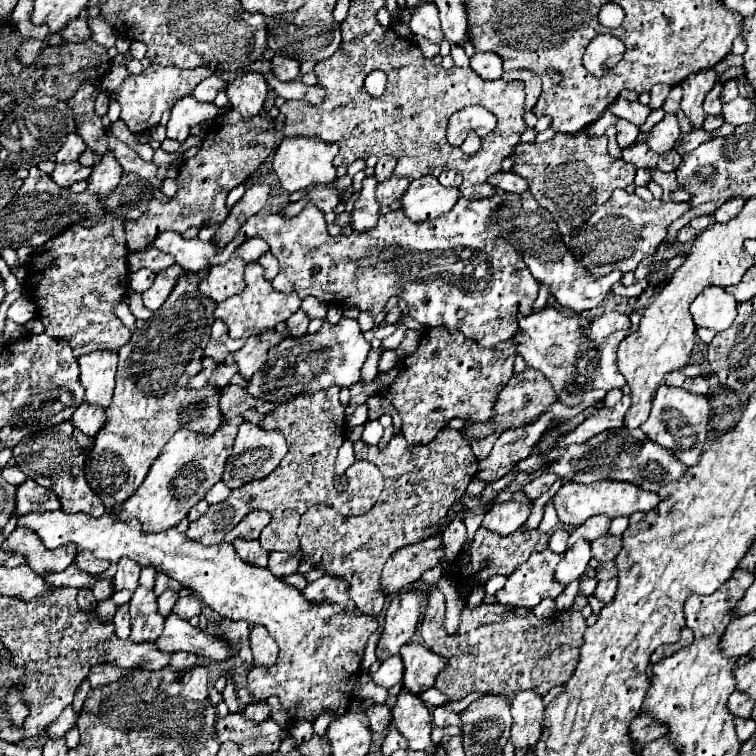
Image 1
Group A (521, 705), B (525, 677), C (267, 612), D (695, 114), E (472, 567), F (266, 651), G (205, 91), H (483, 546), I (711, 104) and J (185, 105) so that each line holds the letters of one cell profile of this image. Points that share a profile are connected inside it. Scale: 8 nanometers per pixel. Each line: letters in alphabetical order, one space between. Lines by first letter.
A
B
C
D
E H
F
G
I
J

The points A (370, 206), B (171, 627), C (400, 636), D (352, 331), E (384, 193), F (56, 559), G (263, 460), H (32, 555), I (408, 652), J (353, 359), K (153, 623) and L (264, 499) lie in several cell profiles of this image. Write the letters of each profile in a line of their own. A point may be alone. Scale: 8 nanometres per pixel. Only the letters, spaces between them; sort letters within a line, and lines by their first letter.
A
B
C
D J
E
F H
G
I
K
L

